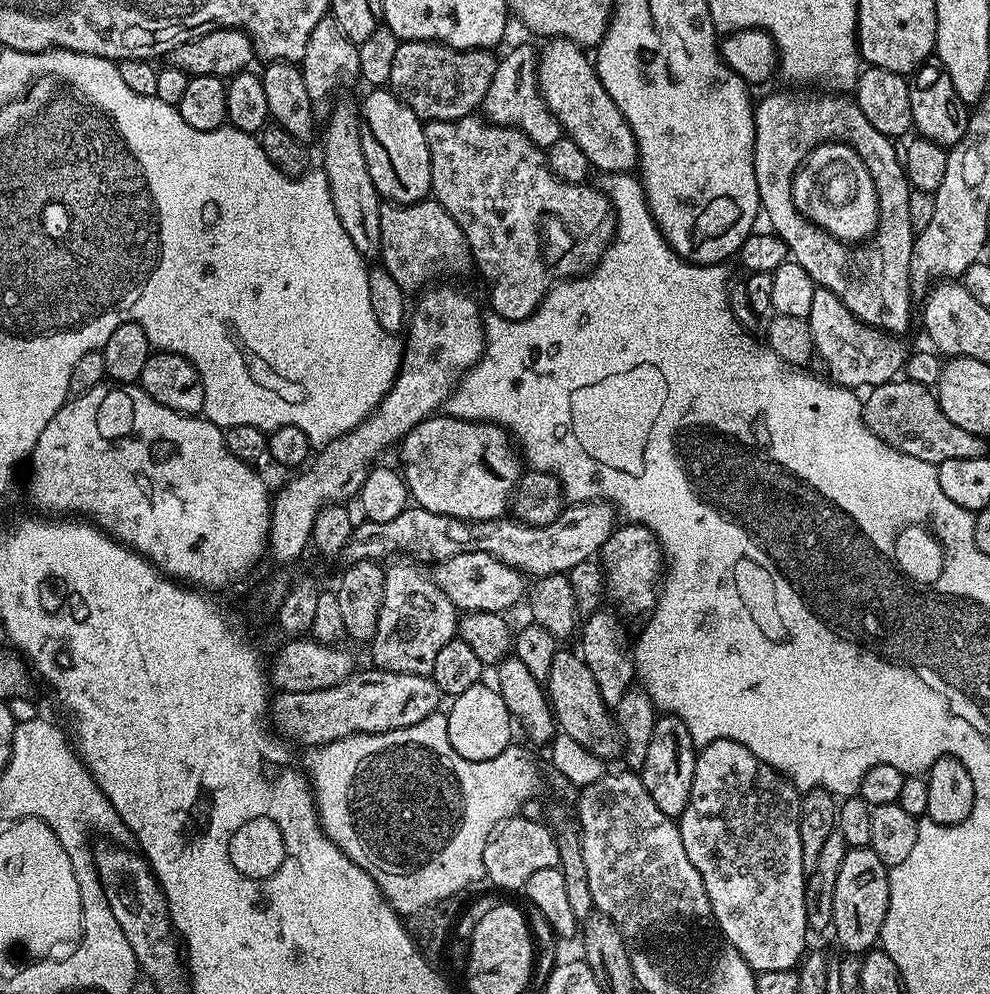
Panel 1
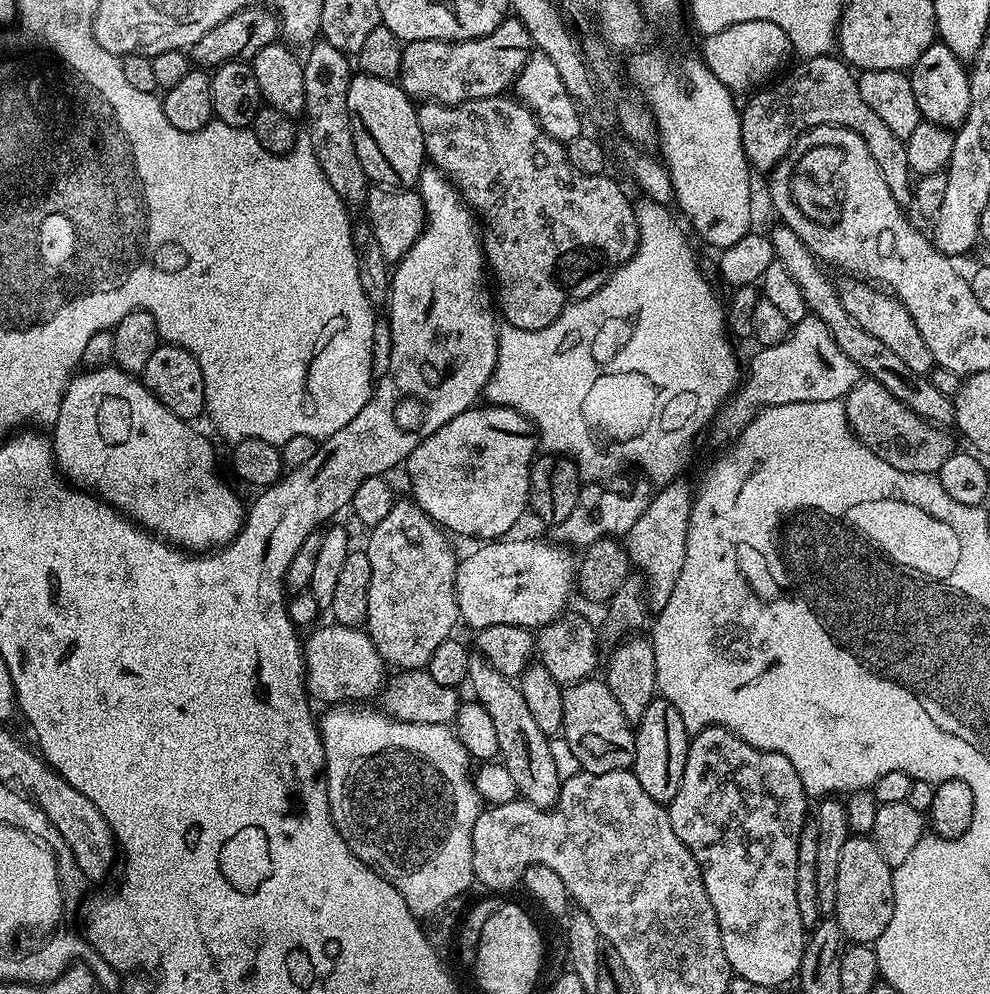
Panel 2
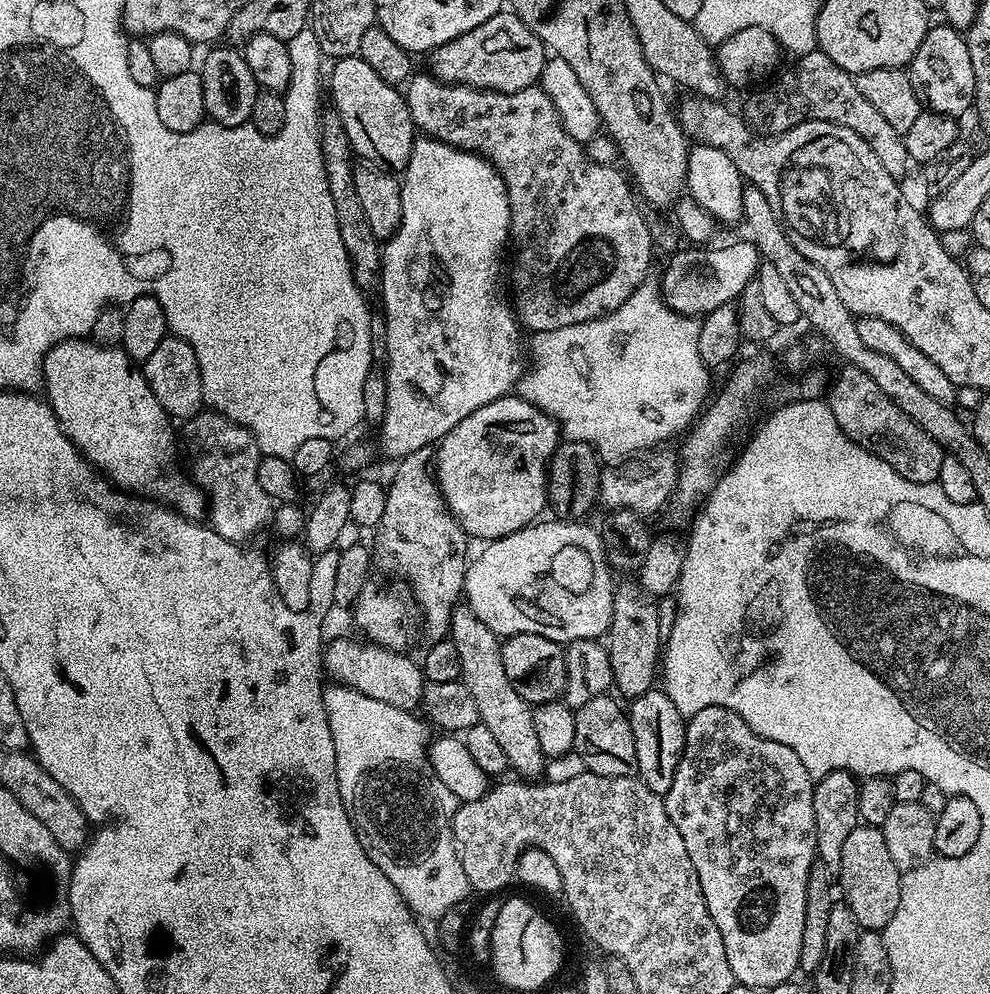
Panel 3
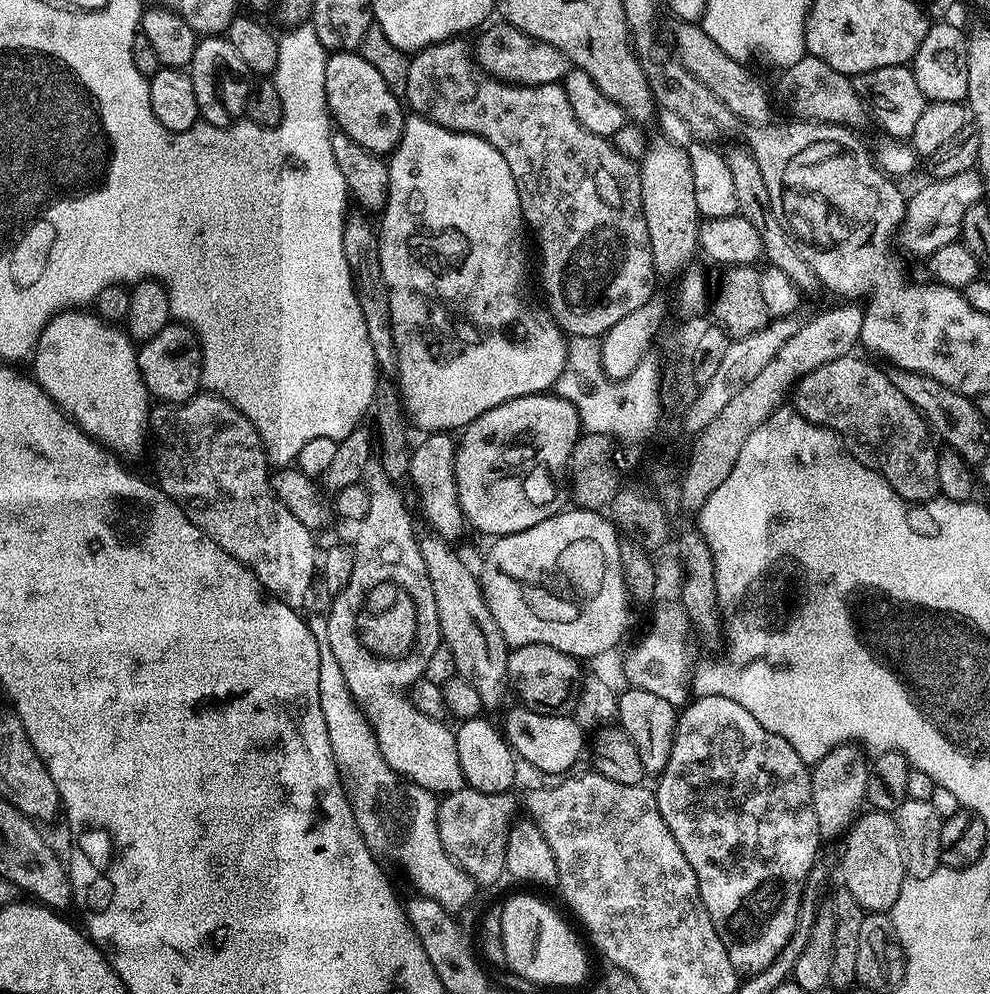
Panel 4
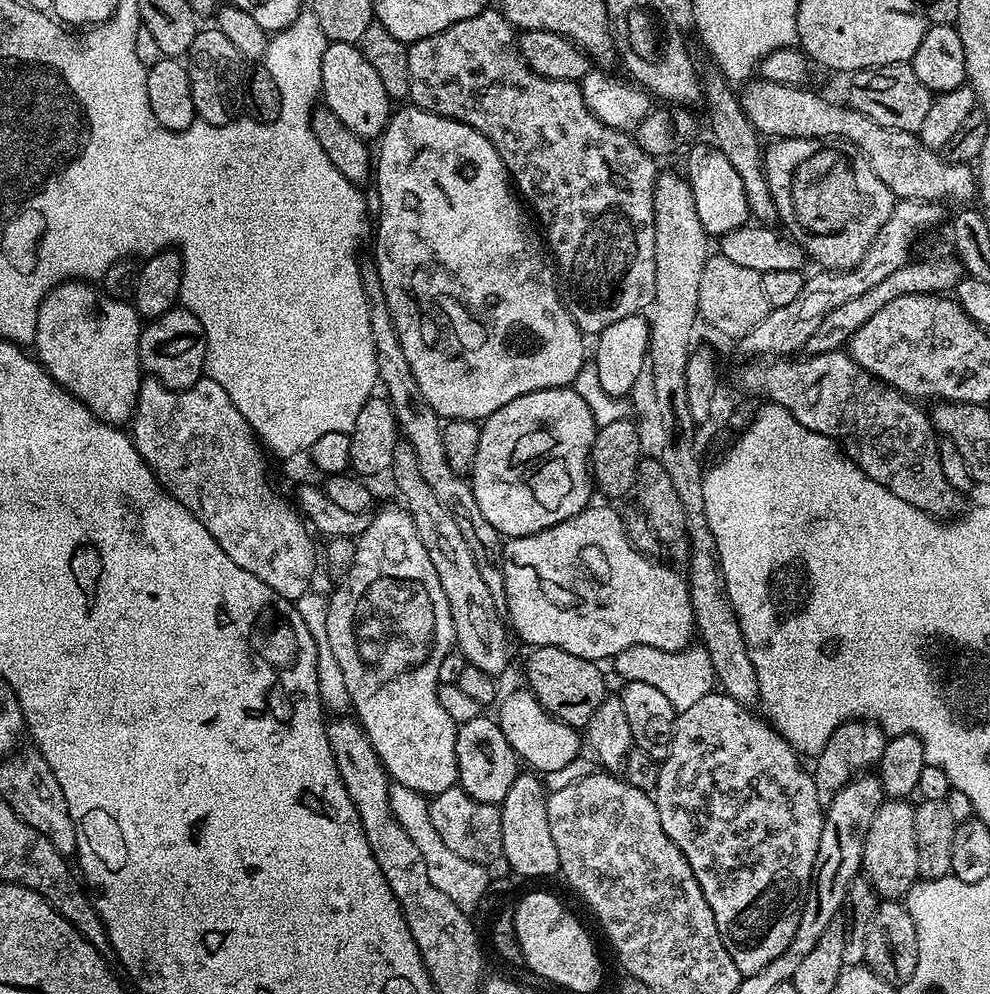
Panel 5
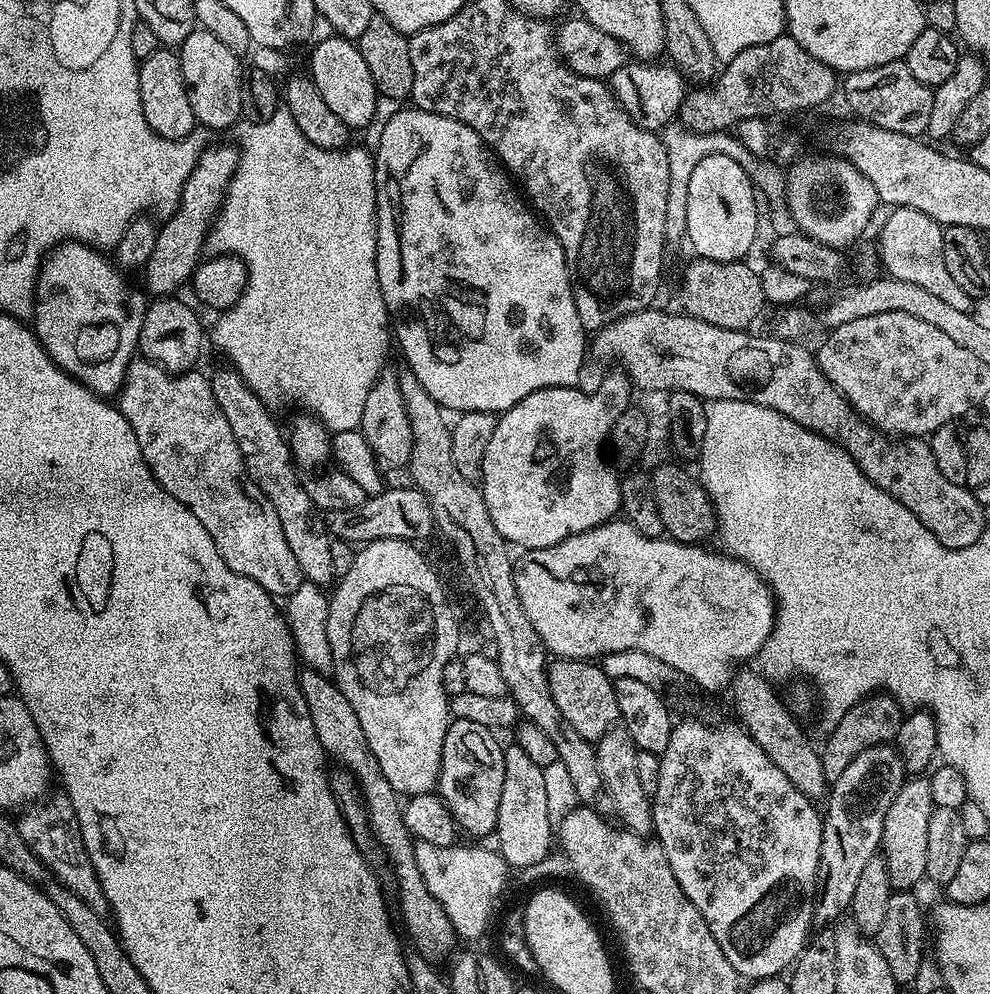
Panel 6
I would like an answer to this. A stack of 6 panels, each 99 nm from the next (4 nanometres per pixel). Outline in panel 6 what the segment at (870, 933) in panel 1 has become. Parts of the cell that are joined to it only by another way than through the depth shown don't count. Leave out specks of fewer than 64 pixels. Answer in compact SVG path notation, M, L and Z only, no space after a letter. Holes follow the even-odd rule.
M908 778L898 790L894 802L890 802L890 810L886 810L880 846L893 889L915 889L915 884L926 877L926 841L932 809L927 779Z

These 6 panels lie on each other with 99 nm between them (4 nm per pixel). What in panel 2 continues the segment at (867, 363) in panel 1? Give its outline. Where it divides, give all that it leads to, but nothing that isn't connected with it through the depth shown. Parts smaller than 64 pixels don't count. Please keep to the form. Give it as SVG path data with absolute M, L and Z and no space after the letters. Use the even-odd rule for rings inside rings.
M808 315L802 322L798 322L789 331L786 339L781 344L769 348L761 347L760 353L746 364L746 371L739 381L738 387L716 413L710 424L710 432L721 436L725 442L739 436L740 431L747 426L753 418L760 413L761 408L773 408L779 404L793 404L794 402L830 402L831 400L843 401L848 391L862 379L860 367L846 354L842 354L842 346L834 342L830 330L826 330L826 322L822 322L813 315Z

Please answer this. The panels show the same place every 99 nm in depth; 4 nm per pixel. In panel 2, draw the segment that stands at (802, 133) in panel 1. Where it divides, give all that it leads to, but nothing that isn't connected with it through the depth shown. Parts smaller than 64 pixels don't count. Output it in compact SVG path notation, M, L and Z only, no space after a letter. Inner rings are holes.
M836 54L810 56L799 63L789 76L781 75L771 86L753 91L747 97L748 105L743 105L740 129L749 165L755 171L757 168L764 174L771 173L802 133L818 126L849 128L860 135L866 146L870 146L870 154L874 154L874 162L878 162L878 170L882 170L882 178L886 178L894 202L901 206L911 205L914 174L910 162L906 162L905 141L887 129L882 118L866 106L862 94L858 94L857 73ZM844 278L844 281L838 284L838 291L842 298L842 306L846 306L846 314L850 314L850 318L854 318L854 322L858 322L858 326L862 326L866 334L874 334L874 338L883 342L893 354L898 354L898 358L902 358L902 362L906 362L910 370L923 376L931 373L934 361L930 350L926 342L922 342L922 334L918 334L914 318L910 318L906 306L902 306L897 296L883 287L859 278Z

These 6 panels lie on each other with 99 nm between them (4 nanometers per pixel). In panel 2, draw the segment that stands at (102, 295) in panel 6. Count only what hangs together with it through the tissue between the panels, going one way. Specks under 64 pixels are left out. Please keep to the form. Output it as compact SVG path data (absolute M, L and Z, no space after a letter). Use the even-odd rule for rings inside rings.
M109 366L73 375L64 392L56 423L51 425L50 439L56 466L65 481L99 496L117 512L123 512L132 523L155 532L169 544L193 554L203 554L228 544L239 535L246 508L220 481L211 442L192 427L189 421L166 410L135 375Z

